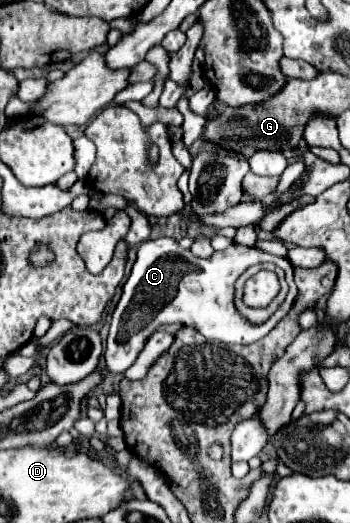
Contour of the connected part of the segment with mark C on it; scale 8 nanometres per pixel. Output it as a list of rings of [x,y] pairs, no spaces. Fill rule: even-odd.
[[[173,238],[147,240],[137,250],[137,260],[133,264],[131,276],[123,286],[123,296],[111,318],[111,328],[109,328],[107,348],[105,348],[107,370],[111,374],[121,374],[135,362],[139,350],[143,350],[145,346],[145,340],[151,336],[151,332],[155,332],[161,326],[161,306],[163,306],[163,320],[165,320],[163,324],[191,326],[209,340],[249,346],[265,338],[279,324],[279,320],[287,316],[295,296],[297,296],[297,286],[293,282],[291,262],[287,258],[277,258],[239,244],[233,244],[223,252],[213,252],[209,258],[197,258],[189,250],[183,250]],[[259,262],[273,262],[279,268],[283,268],[287,276],[289,292],[285,302],[267,322],[253,324],[239,314],[239,310],[235,308],[233,294],[235,294],[235,280],[249,266]]]

